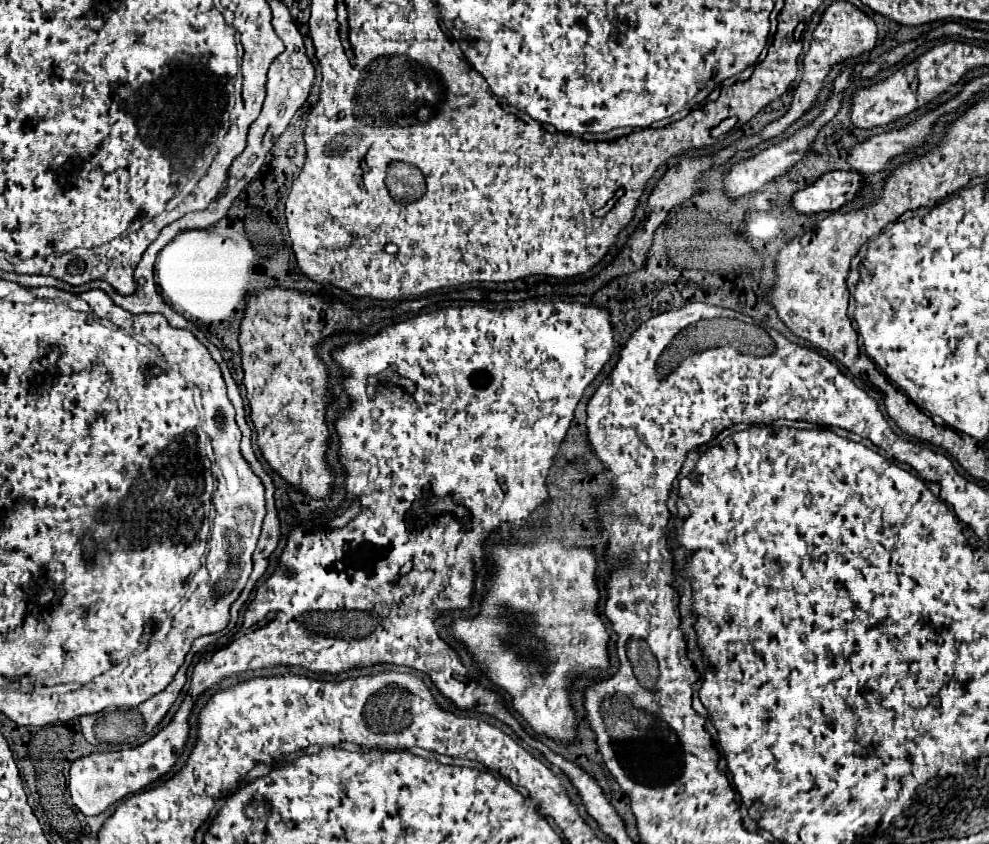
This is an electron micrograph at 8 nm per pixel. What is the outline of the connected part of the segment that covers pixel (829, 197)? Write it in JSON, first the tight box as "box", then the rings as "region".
{"box":[790,172,862,214],"region":[[[826,172],[804,190],[794,192],[790,198],[790,206],[800,214],[816,214],[838,210],[846,202],[854,198],[858,188],[862,186],[862,176],[858,172]]]}

